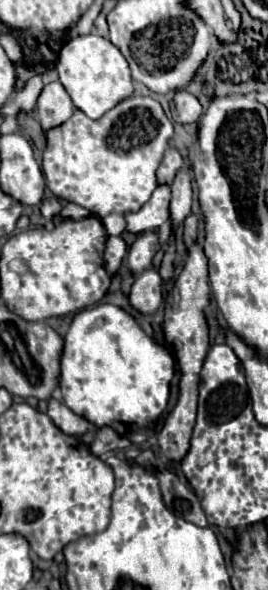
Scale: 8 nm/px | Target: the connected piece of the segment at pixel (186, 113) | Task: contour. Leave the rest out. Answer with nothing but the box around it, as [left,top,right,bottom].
[171,91,203,123]

